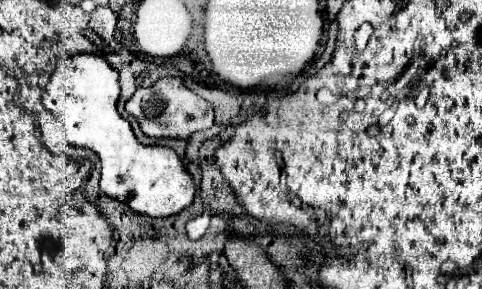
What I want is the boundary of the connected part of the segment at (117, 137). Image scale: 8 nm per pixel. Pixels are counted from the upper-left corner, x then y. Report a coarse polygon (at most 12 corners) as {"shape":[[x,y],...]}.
{"shape":[[102,56],[56,66],[42,100],[66,140],[102,162],[100,190],[150,218],[194,200],[168,146],[116,110]]}

